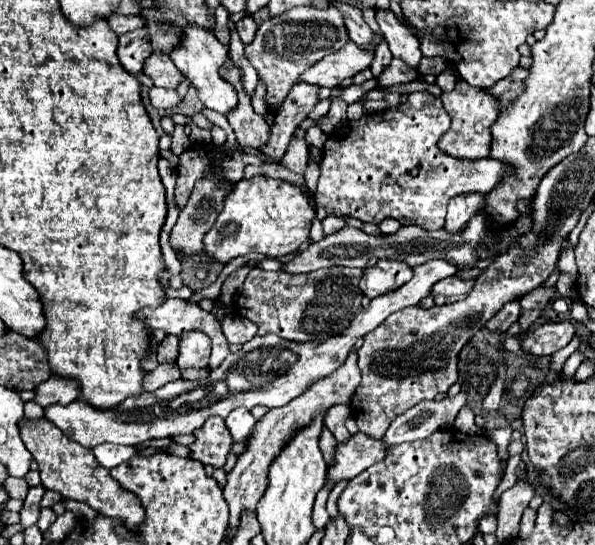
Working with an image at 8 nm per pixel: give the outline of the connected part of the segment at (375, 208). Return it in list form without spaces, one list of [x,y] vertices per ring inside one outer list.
[[[410,93],[408,101],[400,103],[394,109],[382,113],[362,115],[356,121],[344,121],[338,131],[334,131],[322,149],[322,175],[318,179],[314,195],[314,205],[318,219],[326,215],[336,217],[356,217],[362,223],[380,225],[384,219],[392,217],[400,225],[418,225],[424,231],[436,231],[444,227],[446,205],[454,195],[460,193],[488,193],[500,183],[504,171],[510,171],[508,165],[502,165],[494,159],[476,159],[462,161],[438,151],[438,139],[448,131],[450,115],[442,107],[440,97],[424,93]]]

